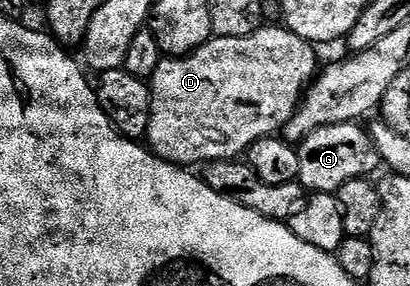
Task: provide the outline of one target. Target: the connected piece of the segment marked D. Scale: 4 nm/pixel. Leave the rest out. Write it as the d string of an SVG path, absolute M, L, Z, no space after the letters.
M262 27L250 35L242 35L241 37L213 36L211 41L206 42L202 47L198 47L186 57L164 57L158 63L158 67L150 79L152 102L150 103L150 123L148 124L148 135L146 138L147 148L151 149L162 160L169 161L171 165L181 167L196 167L192 165L197 165L197 167L203 167L210 161L237 160L241 155L247 154L256 141L261 141L264 137L273 136L277 131L283 130L288 120L300 108L305 92L318 72L318 64L316 65L316 53L312 50L315 49L313 42L294 35L287 27L279 27L280 29L268 28Z

